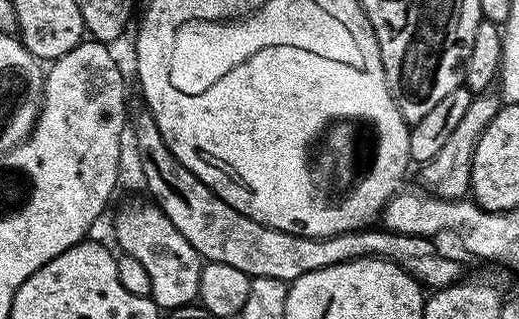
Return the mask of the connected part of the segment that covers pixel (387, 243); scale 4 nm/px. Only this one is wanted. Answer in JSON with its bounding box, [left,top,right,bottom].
[136,113,463,289]

